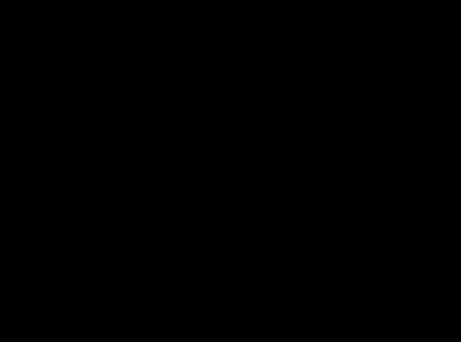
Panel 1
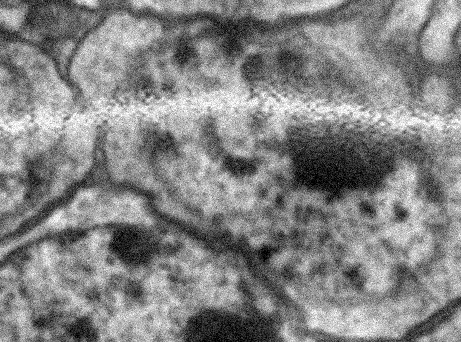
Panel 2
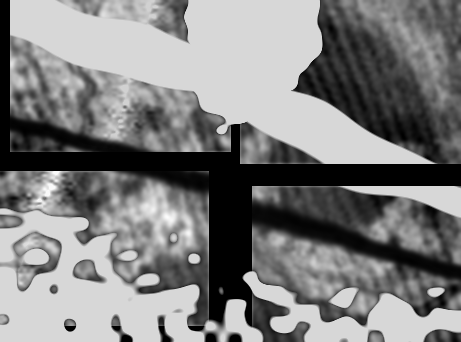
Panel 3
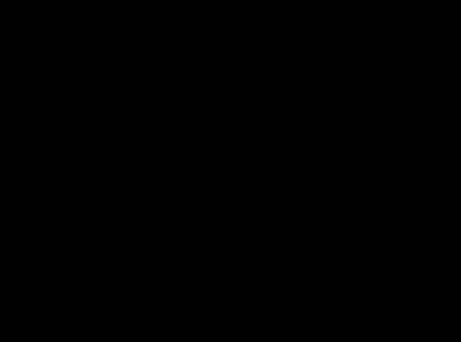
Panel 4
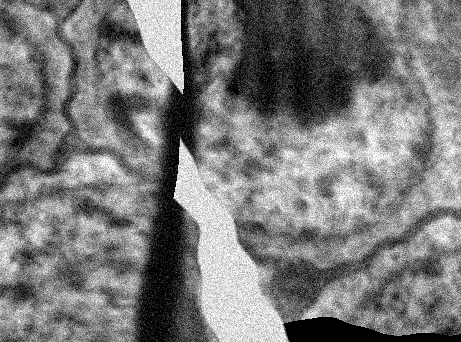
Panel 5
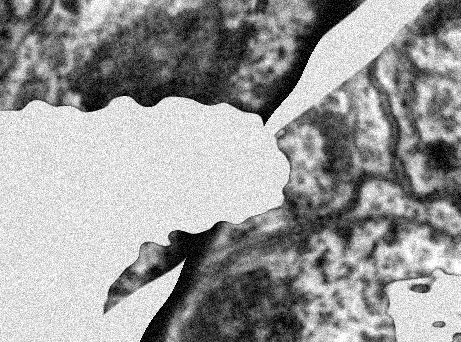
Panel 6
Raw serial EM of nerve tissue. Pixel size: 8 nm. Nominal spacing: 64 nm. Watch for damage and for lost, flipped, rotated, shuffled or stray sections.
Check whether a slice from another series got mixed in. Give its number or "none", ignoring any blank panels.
none

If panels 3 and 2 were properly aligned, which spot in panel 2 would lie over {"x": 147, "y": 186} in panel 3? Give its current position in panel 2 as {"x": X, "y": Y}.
{"x": 187, "y": 250}

